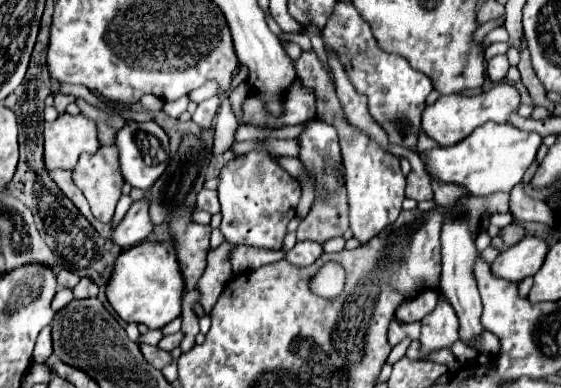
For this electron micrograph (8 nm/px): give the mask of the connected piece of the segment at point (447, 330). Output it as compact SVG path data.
M441 300L437 308L421 320L421 336L419 336L421 356L423 356L421 360L425 360L427 354L441 348L449 348L453 342L457 342L459 340L457 330L459 330L459 320L451 304L447 300Z

